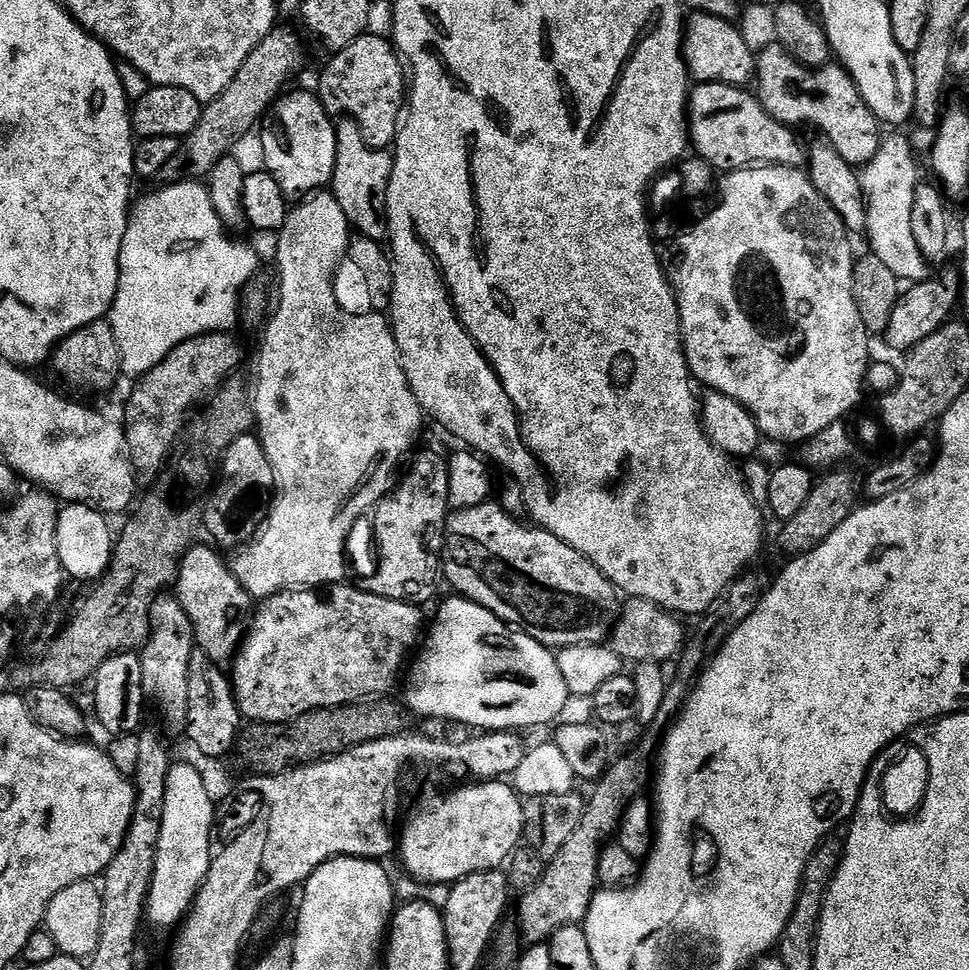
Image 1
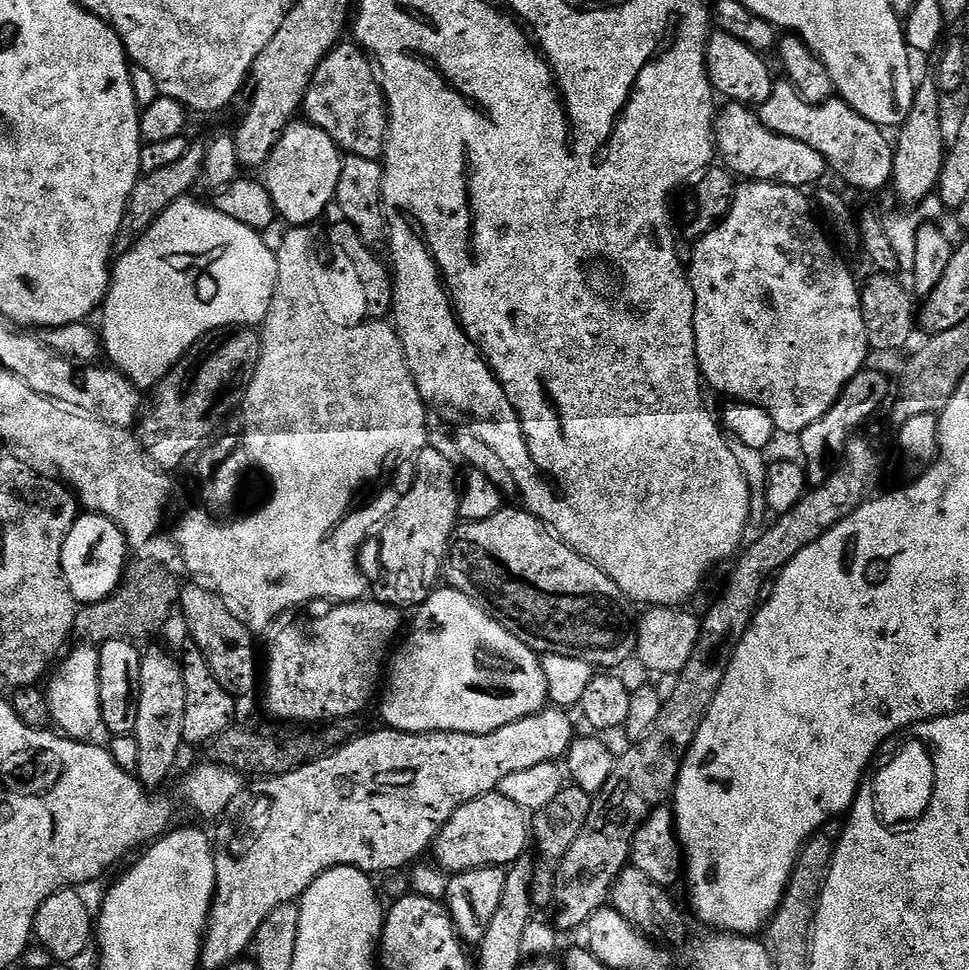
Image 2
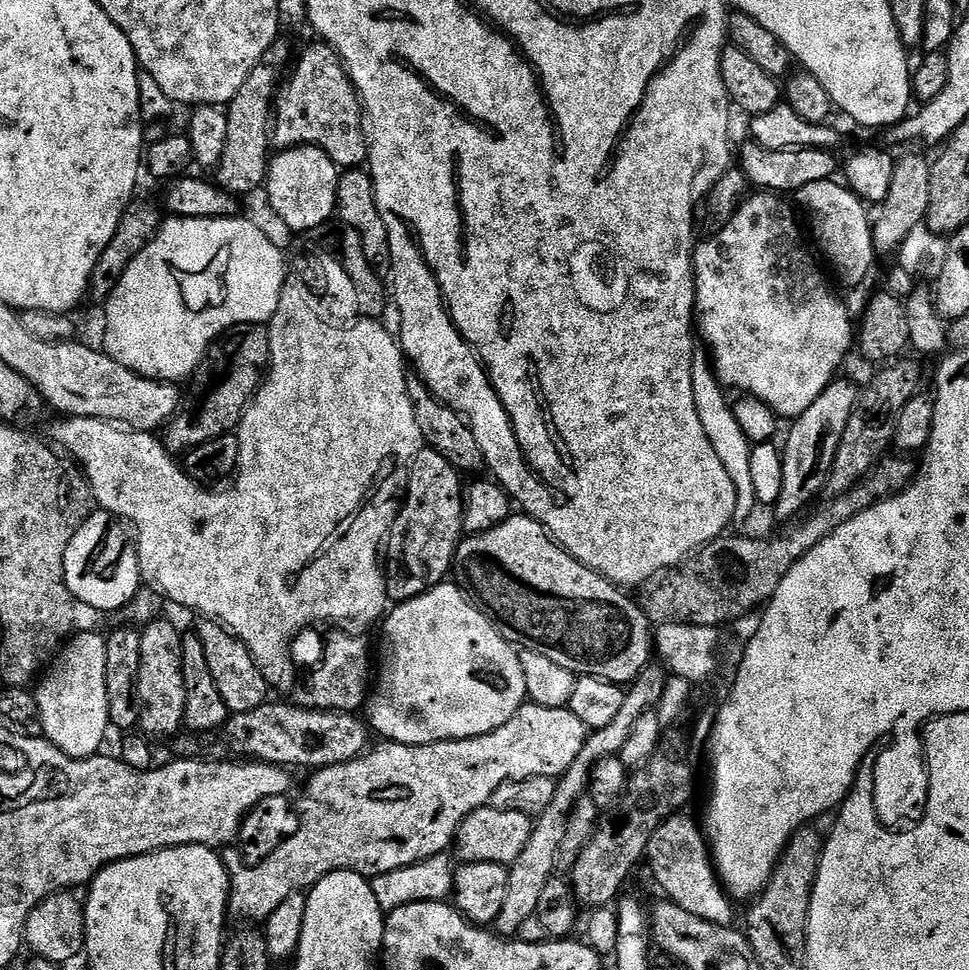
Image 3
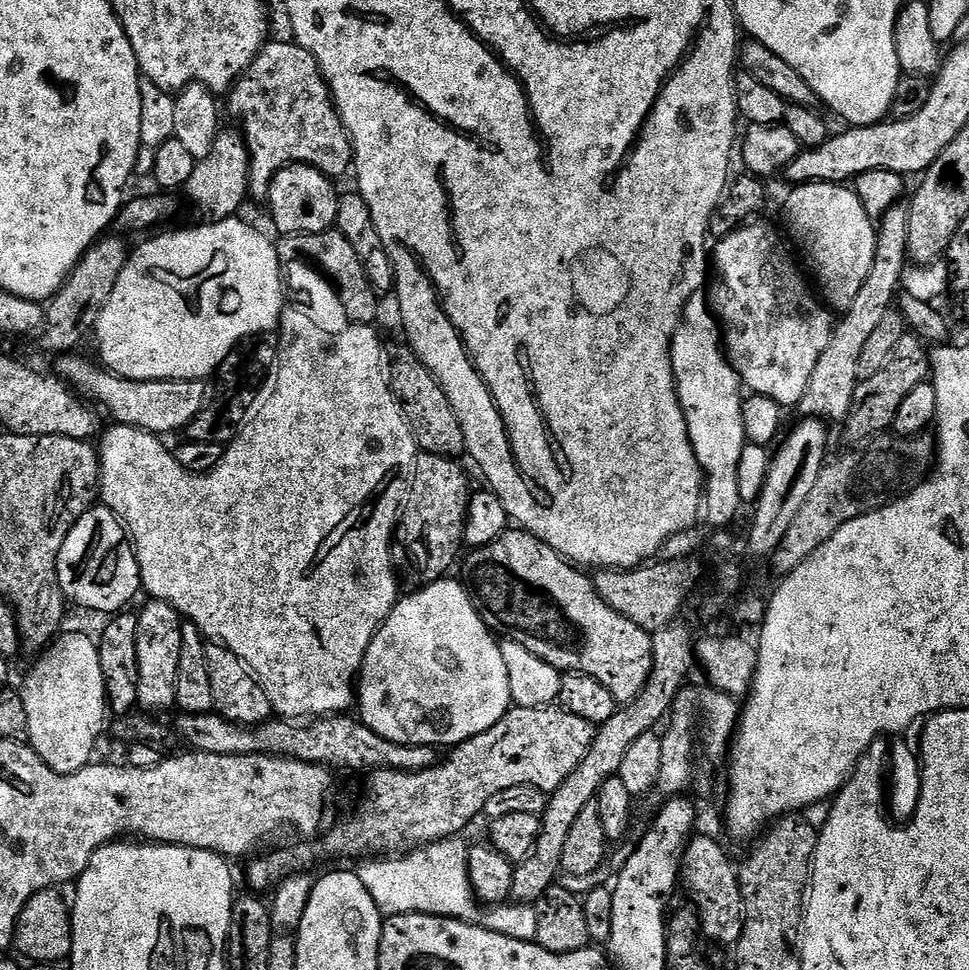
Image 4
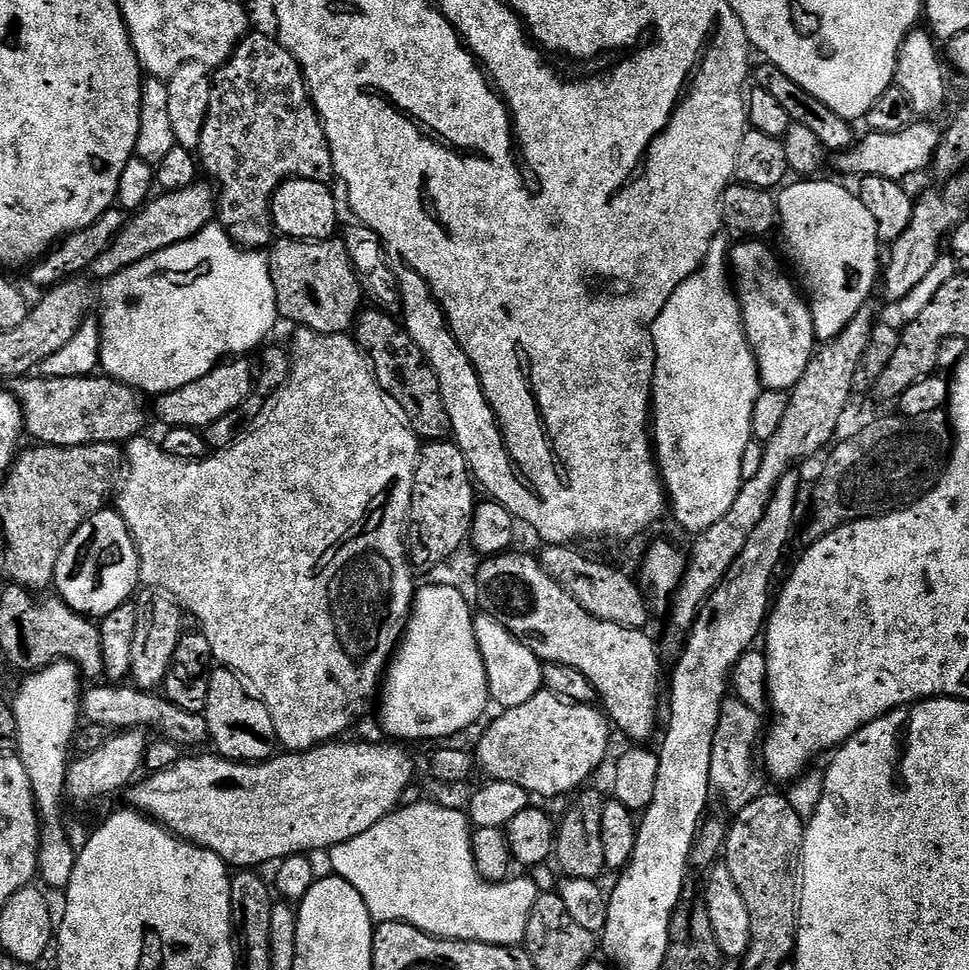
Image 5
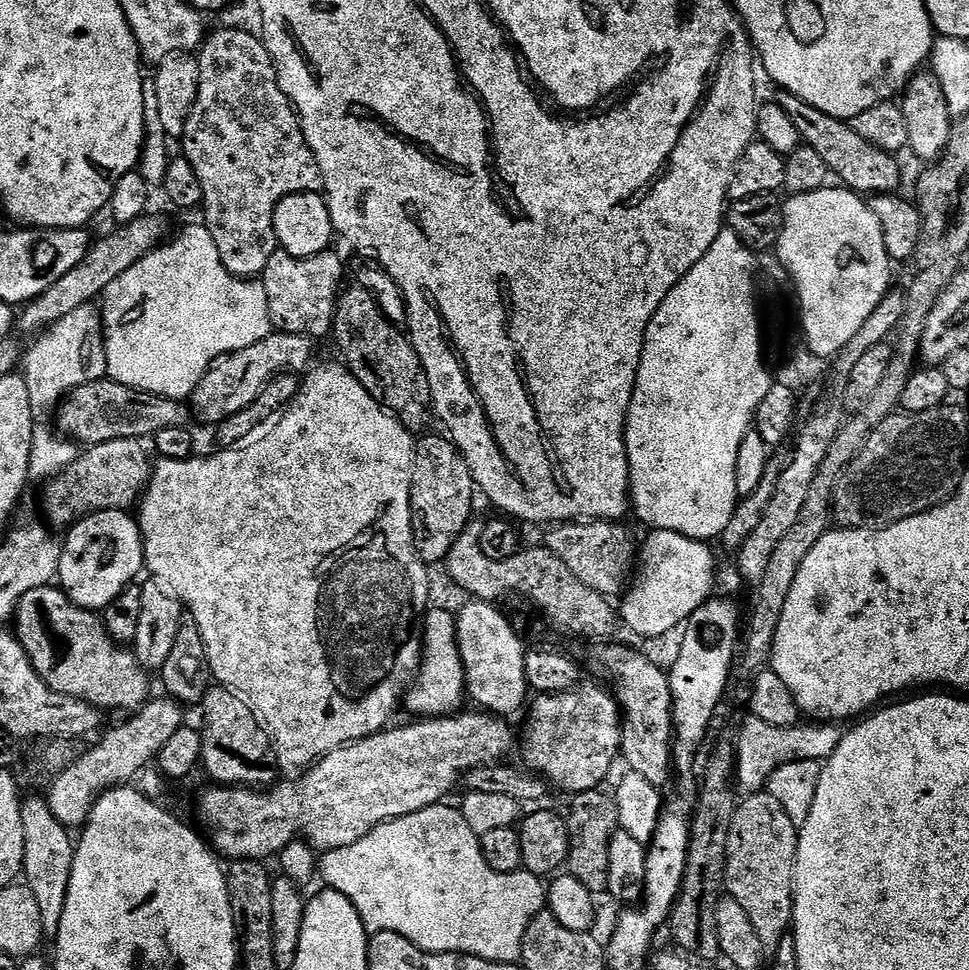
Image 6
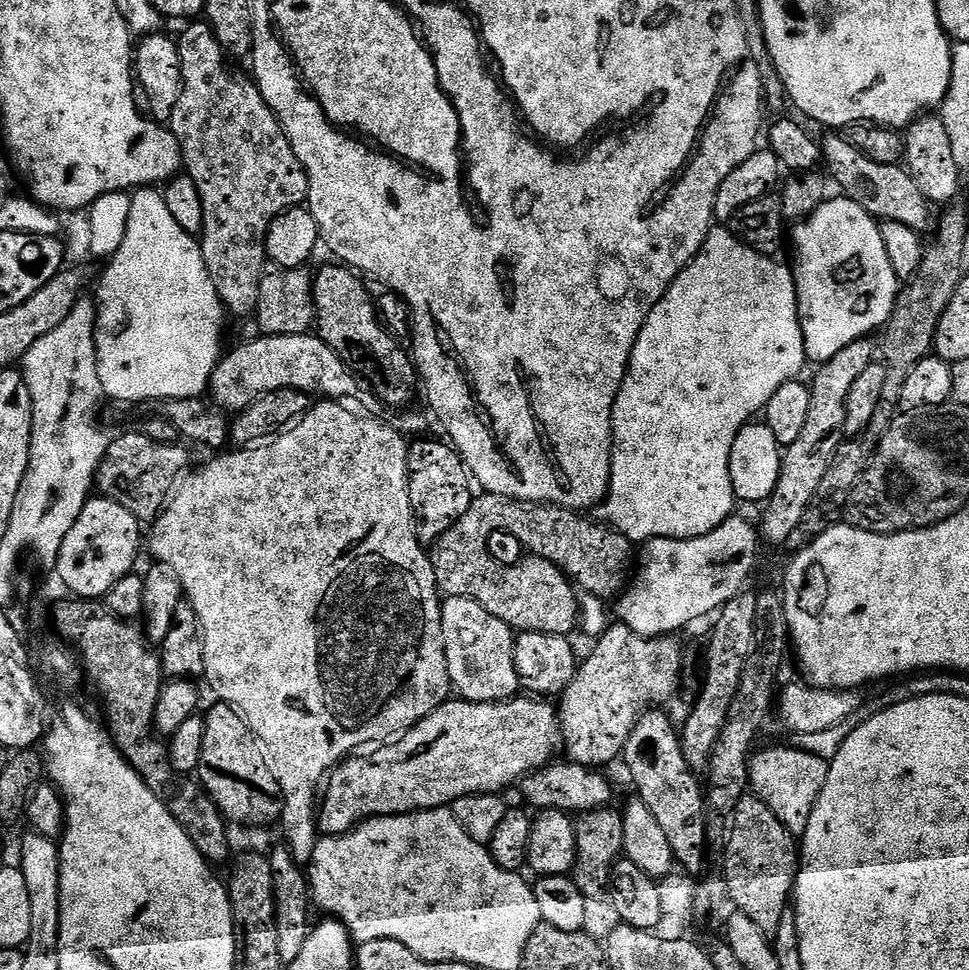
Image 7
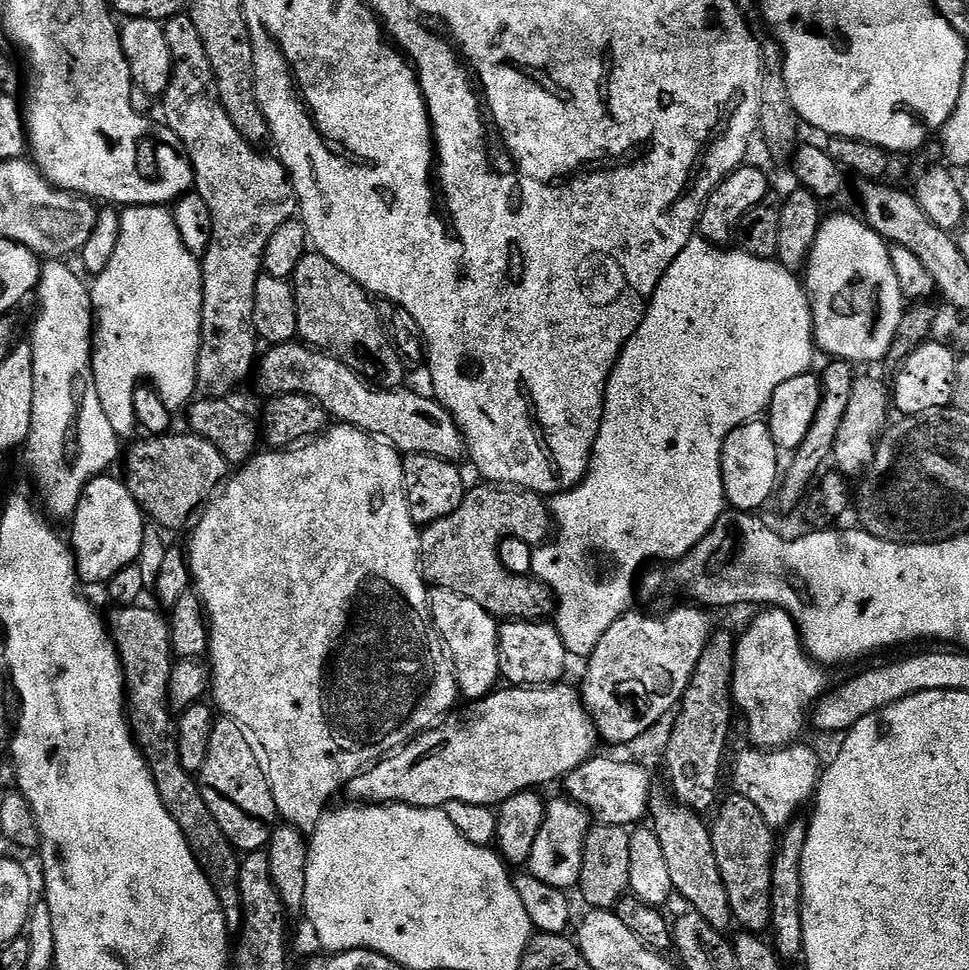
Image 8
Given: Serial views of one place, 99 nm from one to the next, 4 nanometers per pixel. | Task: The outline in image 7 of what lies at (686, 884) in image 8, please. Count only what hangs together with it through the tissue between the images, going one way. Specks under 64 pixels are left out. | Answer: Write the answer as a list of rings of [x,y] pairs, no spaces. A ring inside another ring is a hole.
[[[649,710],[640,717],[635,730],[630,734],[622,753],[622,761],[628,767],[628,772],[632,775],[632,780],[636,783],[635,795],[645,802],[650,808],[654,817],[658,818],[659,825],[662,826],[663,833],[666,834],[670,844],[670,850],[675,856],[675,863],[679,865],[685,873],[705,871],[704,852],[708,842],[708,831],[706,830],[706,792],[698,781],[697,773],[686,762],[684,757],[684,747],[680,744],[681,733],[672,725],[670,717],[664,710]]]

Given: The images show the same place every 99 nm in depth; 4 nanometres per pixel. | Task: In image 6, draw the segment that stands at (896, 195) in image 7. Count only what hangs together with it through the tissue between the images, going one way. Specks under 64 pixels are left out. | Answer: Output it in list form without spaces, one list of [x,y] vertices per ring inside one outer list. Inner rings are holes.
[[[783,90],[777,91],[774,96],[775,103],[782,106],[782,110],[786,110],[795,128],[798,129],[801,141],[807,147],[818,150],[822,162],[826,162],[829,173],[833,177],[836,176],[841,185],[845,189],[851,190],[857,194],[892,194],[897,191],[896,188],[900,184],[900,164],[895,155],[890,152],[883,152],[874,146],[870,146],[870,142],[866,142],[866,138],[861,138],[859,134],[854,134],[851,123],[846,120],[839,120],[830,114],[822,114],[822,110],[818,110],[814,106],[810,106],[810,102],[802,102],[802,98],[798,98],[794,94]]]

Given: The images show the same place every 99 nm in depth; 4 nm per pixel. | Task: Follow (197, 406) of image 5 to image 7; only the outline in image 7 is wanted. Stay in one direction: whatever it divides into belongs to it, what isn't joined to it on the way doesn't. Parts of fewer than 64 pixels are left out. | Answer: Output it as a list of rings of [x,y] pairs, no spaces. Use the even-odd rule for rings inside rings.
[[[286,334],[285,336],[257,335],[257,340],[248,340],[237,346],[233,352],[221,355],[212,372],[210,396],[217,408],[228,414],[239,414],[258,398],[274,394],[274,390],[298,390],[315,394],[317,397],[337,402],[357,400],[365,413],[376,414],[382,405],[376,393],[363,390],[351,368],[341,360],[340,355],[326,346],[319,335]]]

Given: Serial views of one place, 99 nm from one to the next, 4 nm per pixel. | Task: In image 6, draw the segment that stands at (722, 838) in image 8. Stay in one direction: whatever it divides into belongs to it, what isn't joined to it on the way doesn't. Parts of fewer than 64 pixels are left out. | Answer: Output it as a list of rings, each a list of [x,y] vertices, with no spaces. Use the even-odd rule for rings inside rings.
[[[767,790],[745,795],[736,805],[734,822],[730,822],[730,842],[726,846],[726,874],[724,883],[727,895],[732,896],[750,914],[754,930],[762,942],[765,953],[775,954],[782,938],[792,927],[792,894],[796,886],[796,855],[800,833],[782,808],[781,802]]]

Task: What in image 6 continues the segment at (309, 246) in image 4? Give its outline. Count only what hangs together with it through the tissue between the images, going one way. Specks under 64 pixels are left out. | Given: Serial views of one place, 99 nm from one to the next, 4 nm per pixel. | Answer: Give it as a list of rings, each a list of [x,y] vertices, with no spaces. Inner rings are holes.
[[[277,250],[270,262],[266,262],[262,277],[273,329],[299,336],[327,337],[332,330],[336,301],[345,283],[343,280],[344,264],[336,250],[314,254],[310,258],[294,258]]]

